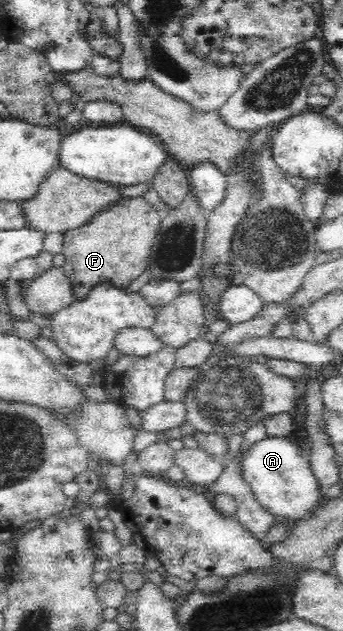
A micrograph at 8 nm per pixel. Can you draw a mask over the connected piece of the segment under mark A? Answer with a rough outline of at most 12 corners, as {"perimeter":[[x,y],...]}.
{"perimeter":[[285,437],[244,453],[253,498],[282,521],[316,517],[322,486]]}

